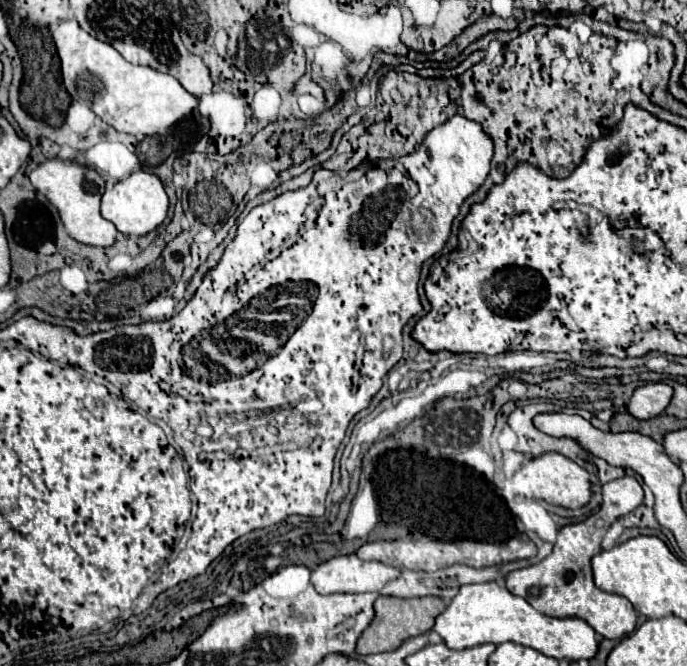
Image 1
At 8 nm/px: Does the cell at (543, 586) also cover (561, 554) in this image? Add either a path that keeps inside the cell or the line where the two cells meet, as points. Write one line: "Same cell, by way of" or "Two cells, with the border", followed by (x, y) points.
Same cell, by way of (551, 569)

